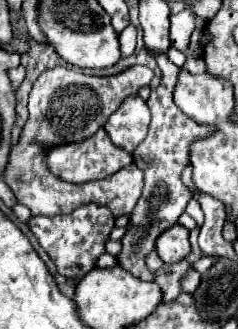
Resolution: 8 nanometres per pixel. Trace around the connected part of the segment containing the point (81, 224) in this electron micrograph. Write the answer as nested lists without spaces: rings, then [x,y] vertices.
[[[96,203],[82,205],[68,215],[54,217],[32,216],[28,220],[32,234],[56,264],[58,274],[68,280],[80,280],[88,270],[96,268],[96,258],[106,252],[106,242],[114,230],[114,214],[105,206]]]

